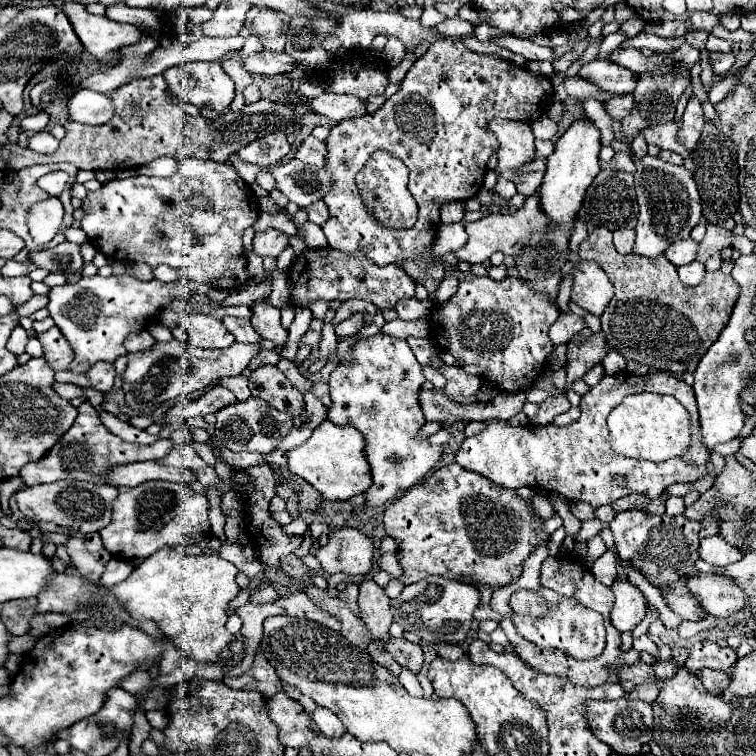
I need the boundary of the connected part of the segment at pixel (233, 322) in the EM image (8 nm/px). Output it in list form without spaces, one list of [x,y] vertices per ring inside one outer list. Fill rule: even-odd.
[[[224,316],[222,318],[224,326],[236,336],[236,342],[250,342],[250,344],[256,344],[256,342],[262,342],[260,334],[252,328],[250,320],[242,320],[242,318],[232,318],[232,316]]]

